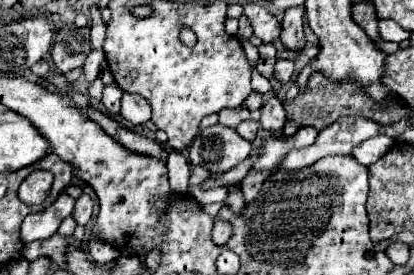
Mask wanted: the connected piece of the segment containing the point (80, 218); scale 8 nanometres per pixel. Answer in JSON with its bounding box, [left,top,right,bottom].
[73,193,93,225]

